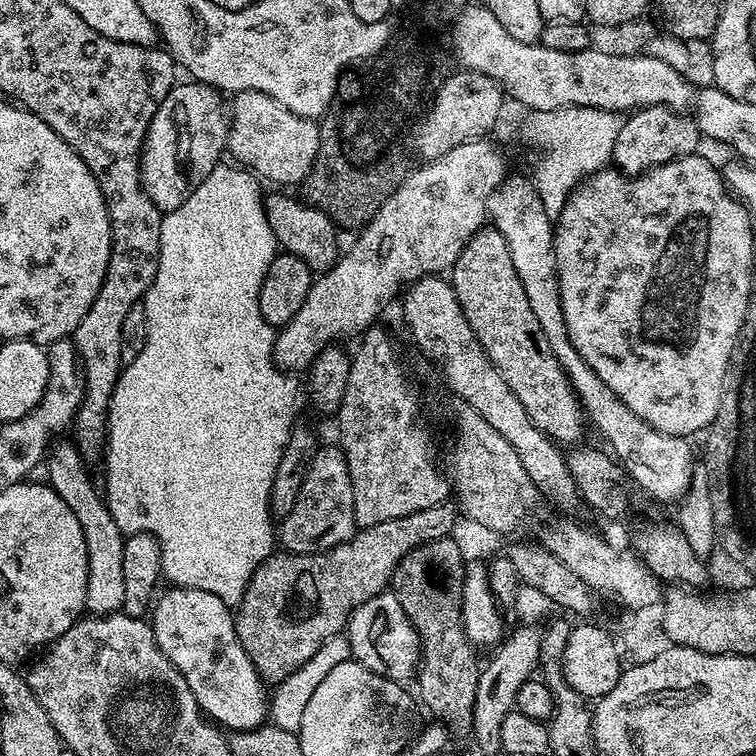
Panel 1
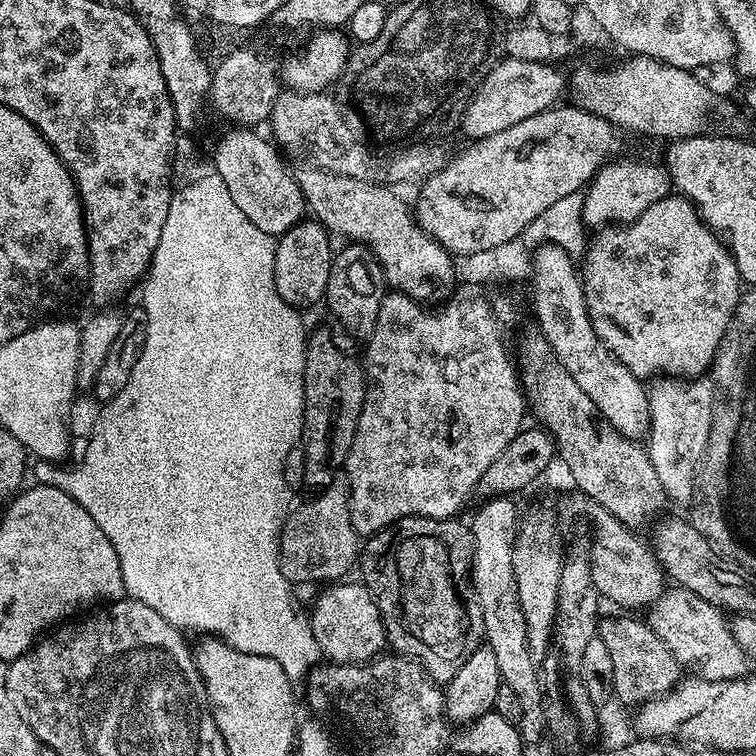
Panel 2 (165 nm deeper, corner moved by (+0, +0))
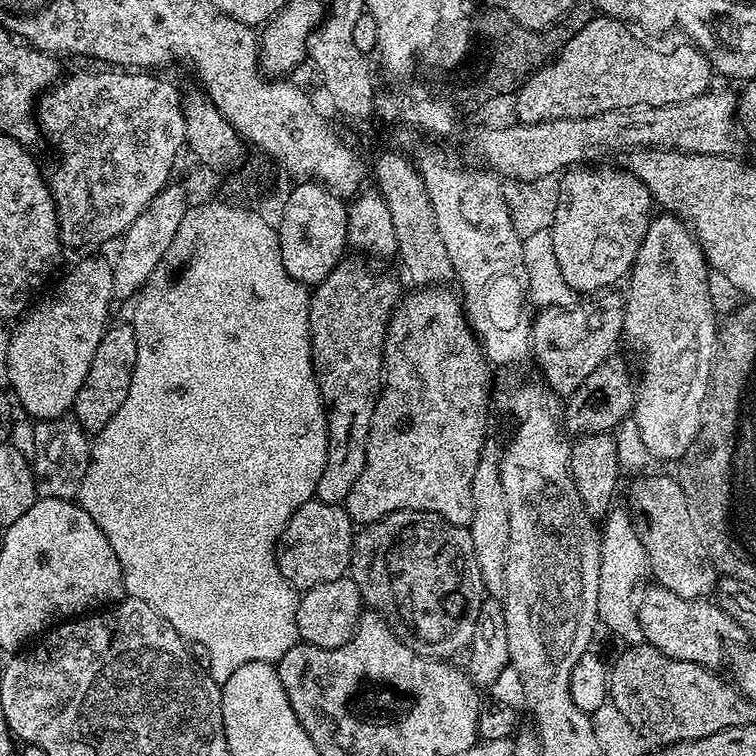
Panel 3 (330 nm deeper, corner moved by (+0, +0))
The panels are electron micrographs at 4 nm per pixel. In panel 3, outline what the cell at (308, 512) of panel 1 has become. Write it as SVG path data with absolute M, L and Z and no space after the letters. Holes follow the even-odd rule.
M307 500L290 518L276 544L276 565L290 587L307 590L322 582L345 579L352 562L354 525L344 504Z

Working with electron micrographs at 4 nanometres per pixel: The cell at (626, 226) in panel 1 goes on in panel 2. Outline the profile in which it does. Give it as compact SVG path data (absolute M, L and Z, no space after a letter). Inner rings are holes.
M669 194L663 196L654 206L650 206L644 213L632 221L627 226L605 226L591 237L586 251L583 253L584 268L582 264L582 279L584 281L584 301L590 314L590 322L594 326L594 334L606 346L606 350L612 352L626 370L630 370L635 376L641 378L663 377L666 370L671 372L699 372L704 364L707 364L708 356L711 356L716 342L720 339L720 334L727 324L728 314L732 311L733 300L736 299L736 276L740 271L736 268L736 263L732 253L728 251L723 239L713 232L707 224L700 218L700 213L689 200L685 200L679 194Z

